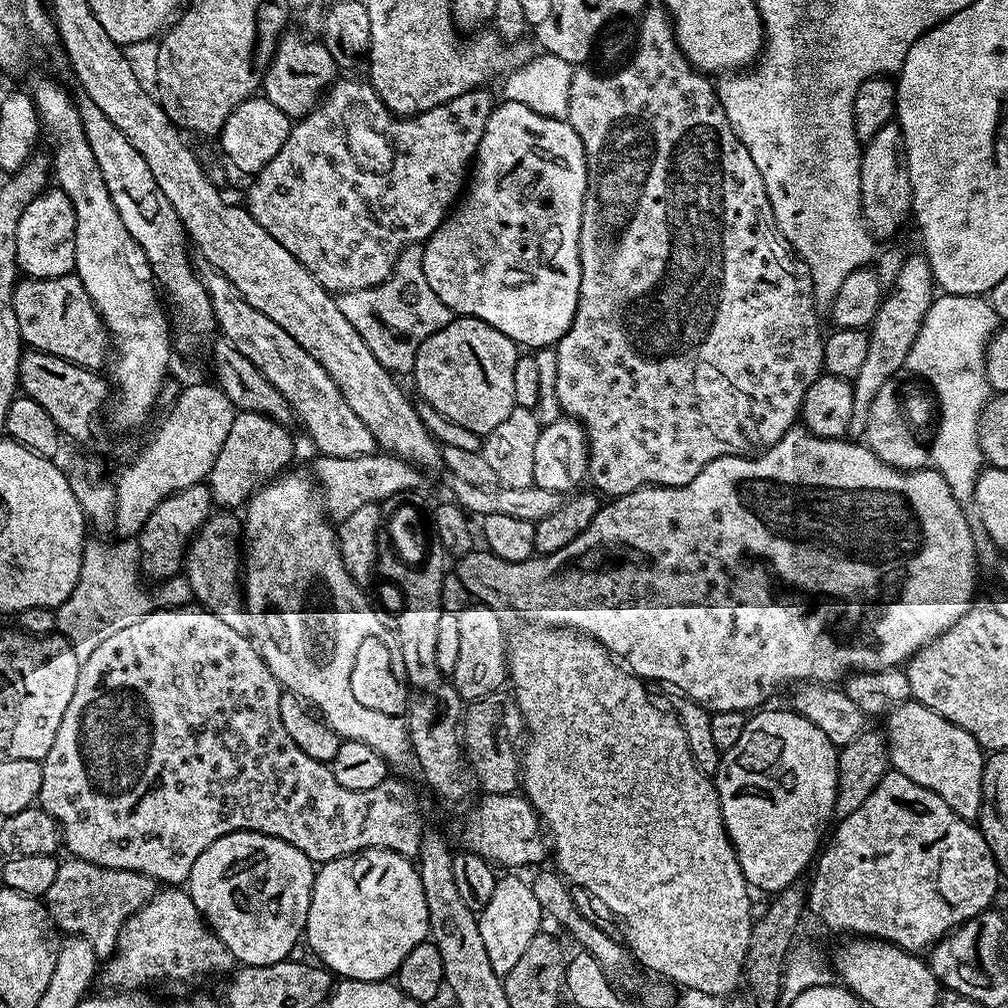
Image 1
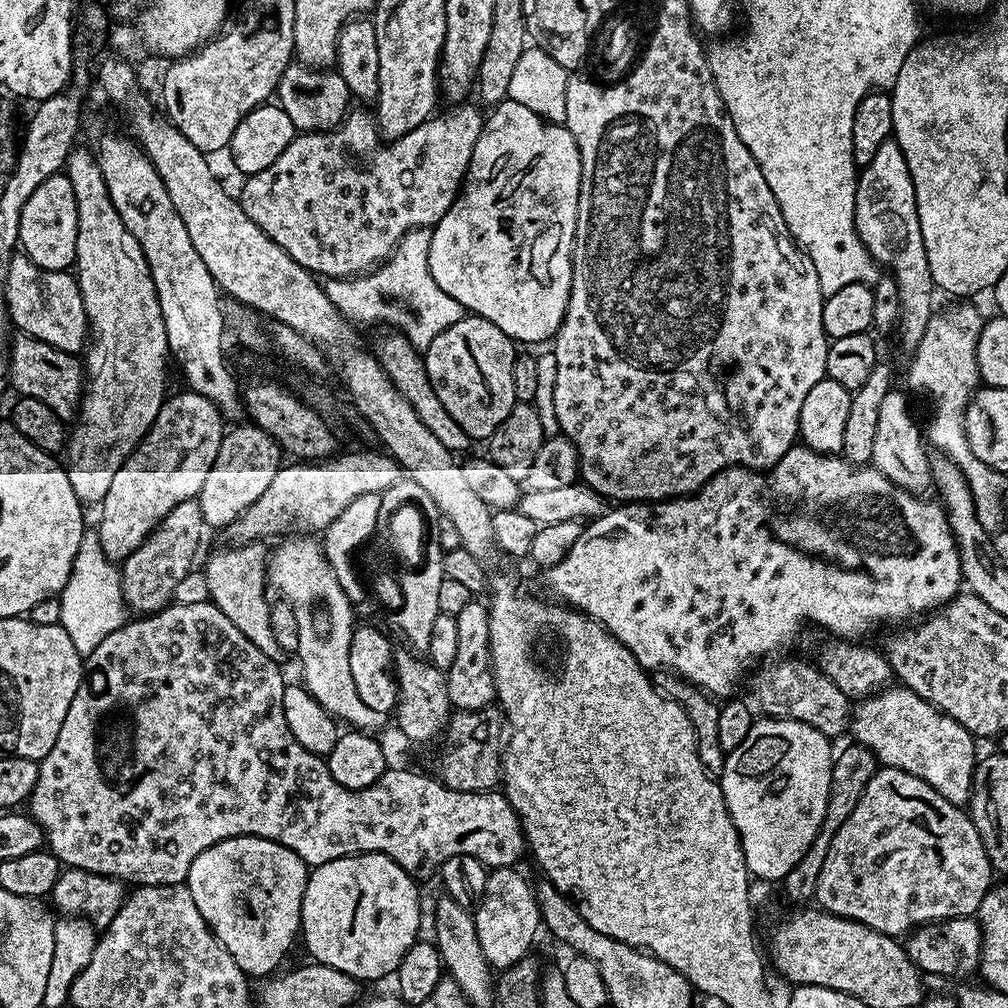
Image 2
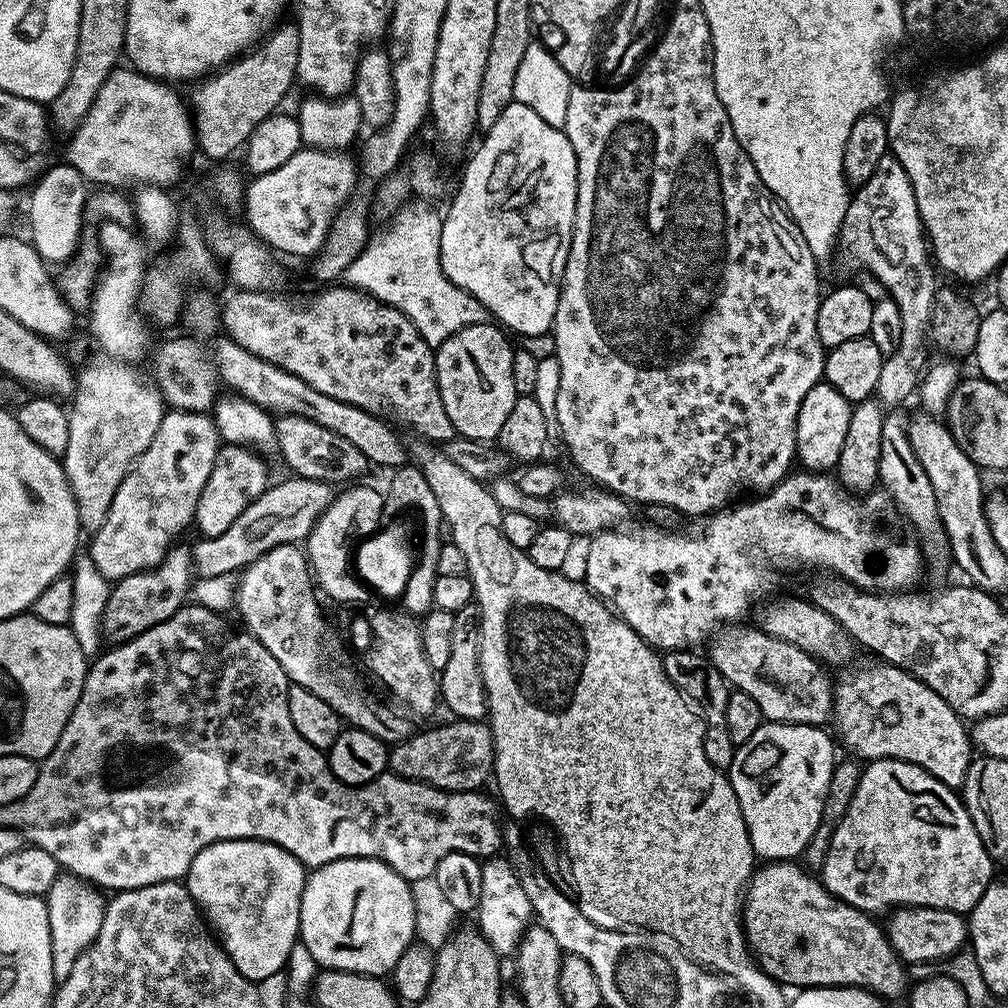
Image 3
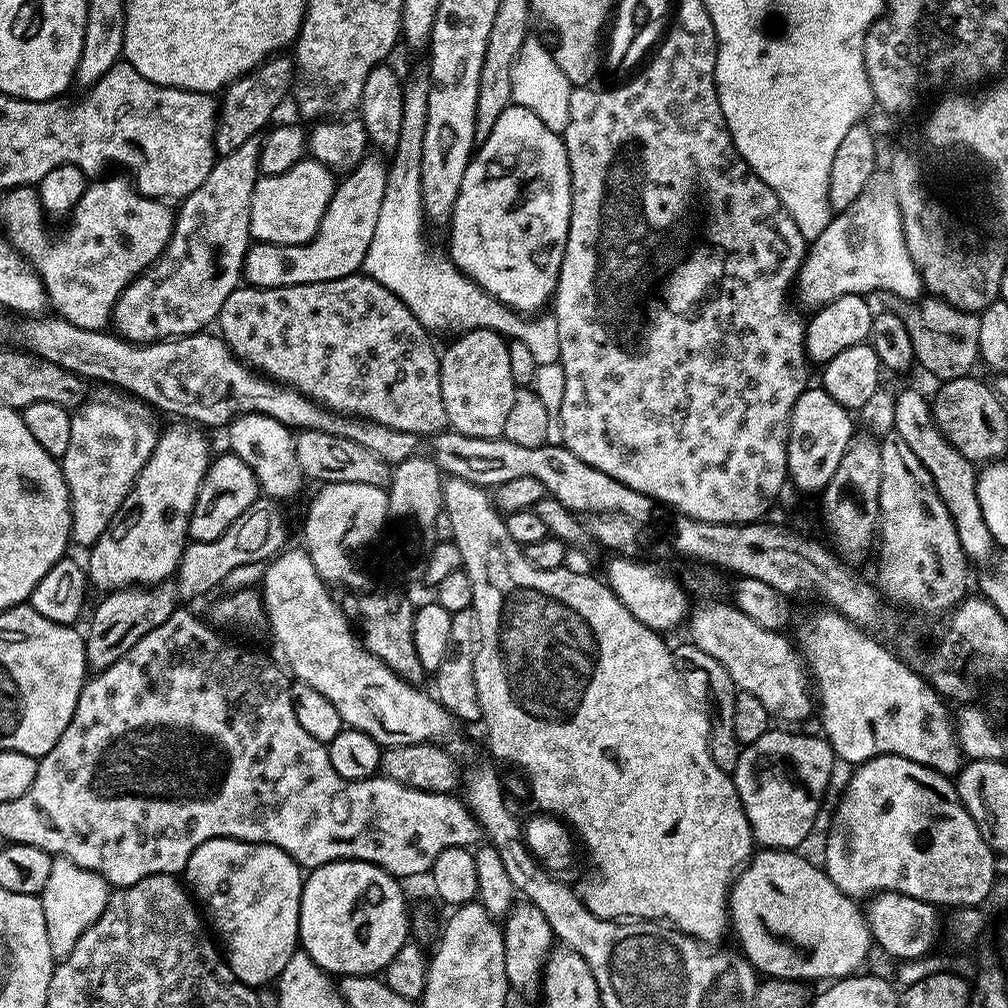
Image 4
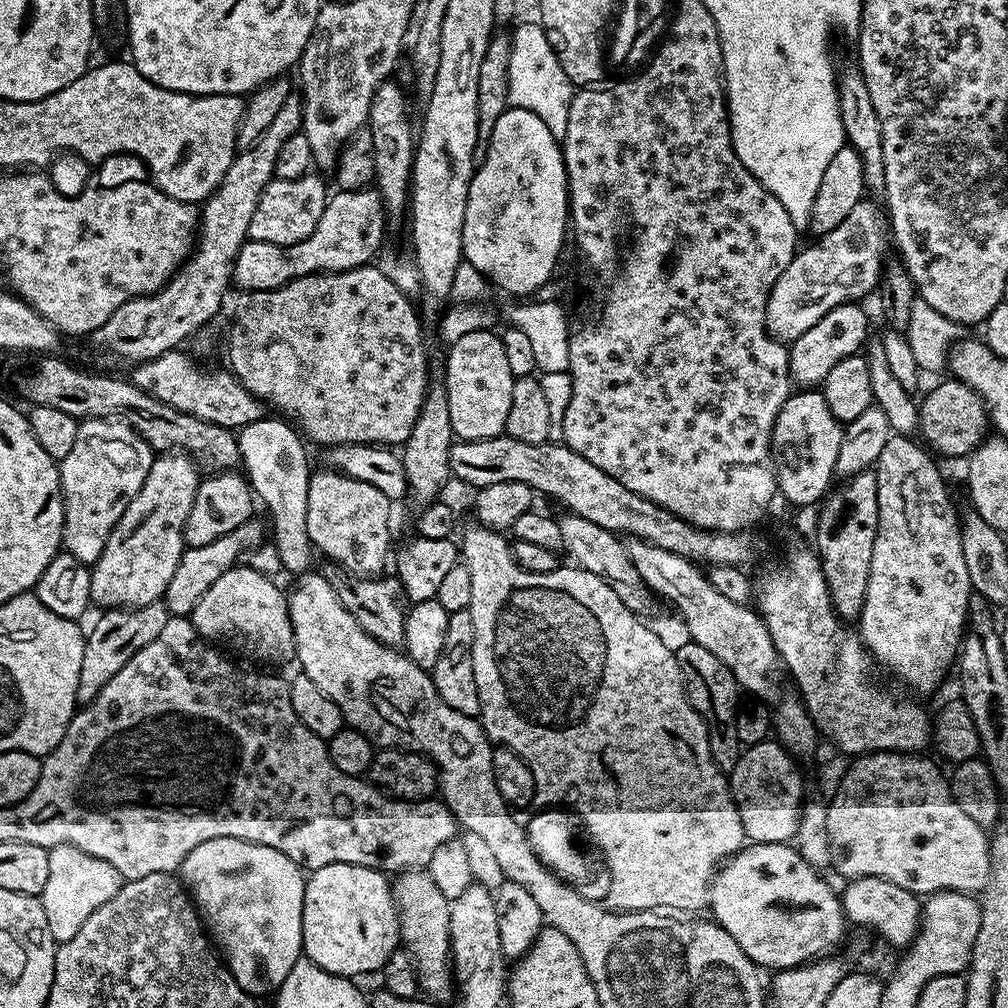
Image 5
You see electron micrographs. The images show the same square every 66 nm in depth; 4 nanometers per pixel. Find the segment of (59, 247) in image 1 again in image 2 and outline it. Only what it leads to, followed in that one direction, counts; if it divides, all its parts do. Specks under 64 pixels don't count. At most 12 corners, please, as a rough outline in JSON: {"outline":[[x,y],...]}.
{"outline":[[66,174],[22,206],[23,255],[45,272],[76,263],[78,202]]}

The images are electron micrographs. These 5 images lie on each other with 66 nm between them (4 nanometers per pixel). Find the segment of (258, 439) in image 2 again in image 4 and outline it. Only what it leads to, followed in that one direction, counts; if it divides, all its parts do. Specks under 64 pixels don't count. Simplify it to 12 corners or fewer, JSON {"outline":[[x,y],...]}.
{"outline":[[233,454],[205,470],[188,536],[214,542],[261,495]]}

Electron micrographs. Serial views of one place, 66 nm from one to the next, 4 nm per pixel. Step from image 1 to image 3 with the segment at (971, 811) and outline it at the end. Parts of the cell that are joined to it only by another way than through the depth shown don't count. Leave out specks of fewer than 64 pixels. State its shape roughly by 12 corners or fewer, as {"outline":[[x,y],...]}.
{"outline":[[906,670],[835,685],[839,743],[960,790],[965,721]]}

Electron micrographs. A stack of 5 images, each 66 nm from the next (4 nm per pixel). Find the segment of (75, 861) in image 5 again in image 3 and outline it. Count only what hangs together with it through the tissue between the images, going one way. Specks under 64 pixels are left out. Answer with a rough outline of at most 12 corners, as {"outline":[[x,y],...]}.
{"outline":[[61,874],[48,891],[57,982],[98,938],[105,897]]}

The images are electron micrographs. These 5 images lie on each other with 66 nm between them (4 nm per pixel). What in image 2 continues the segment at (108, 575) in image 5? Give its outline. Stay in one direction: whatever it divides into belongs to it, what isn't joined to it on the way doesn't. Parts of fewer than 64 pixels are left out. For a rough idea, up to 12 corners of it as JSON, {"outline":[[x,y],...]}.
{"outline":[[183,390],[116,472],[96,526],[113,562],[199,497],[226,421]]}

